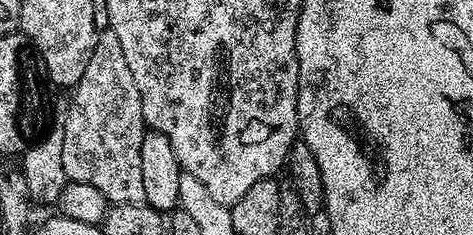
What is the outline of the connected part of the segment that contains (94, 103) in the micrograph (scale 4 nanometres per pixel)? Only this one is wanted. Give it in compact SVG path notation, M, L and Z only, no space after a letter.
M110 28L101 29L98 44L94 44L94 56L90 56L90 64L86 64L86 72L82 72L82 80L74 88L73 94L76 95L70 98L64 125L66 137L62 140L62 168L66 168L69 182L91 184L112 204L144 202L146 191L142 188L142 140L146 127L142 116L142 96L126 64L122 44Z

